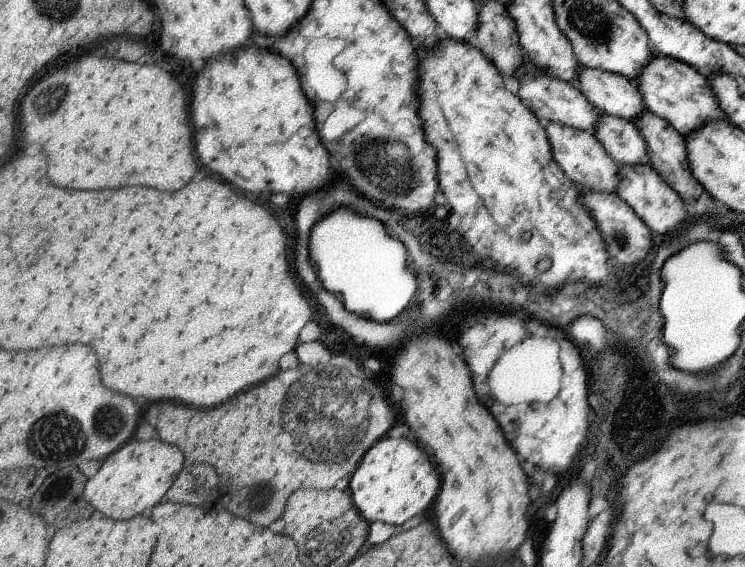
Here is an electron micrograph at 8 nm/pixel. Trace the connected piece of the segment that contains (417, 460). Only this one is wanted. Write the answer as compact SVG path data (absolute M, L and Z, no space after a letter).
M386 436L371 446L352 475L354 503L365 521L402 525L434 502L440 490L440 478L436 476L438 468L422 454L418 446Z

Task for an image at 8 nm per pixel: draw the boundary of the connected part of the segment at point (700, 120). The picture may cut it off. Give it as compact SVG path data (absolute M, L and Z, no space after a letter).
M652 54L652 60L644 66L638 78L634 78L636 88L643 95L645 107L652 114L671 123L683 136L691 134L692 130L716 120L725 120L726 114L720 110L718 99L712 94L707 79L688 63L672 59L662 54Z

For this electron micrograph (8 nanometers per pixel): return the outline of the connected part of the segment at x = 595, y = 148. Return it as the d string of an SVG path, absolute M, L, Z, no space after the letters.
M547 121L542 122L547 137L550 139L555 161L563 169L568 179L572 179L582 189L582 192L612 192L619 188L620 169L618 163L604 150L603 143L591 132L576 130L563 123Z

